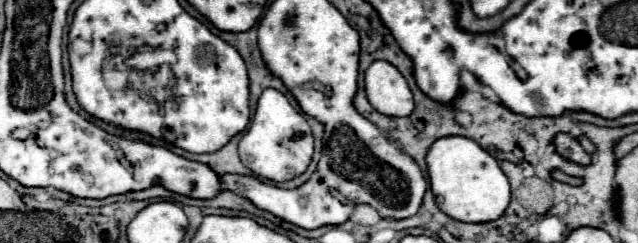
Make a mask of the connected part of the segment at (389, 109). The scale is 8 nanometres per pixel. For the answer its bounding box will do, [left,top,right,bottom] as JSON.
[364,62,414,116]

